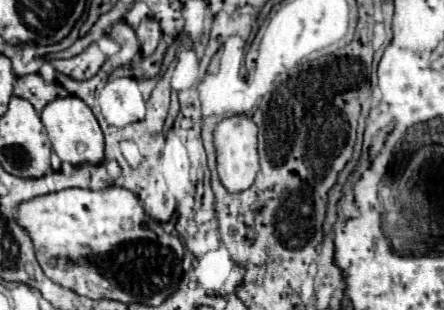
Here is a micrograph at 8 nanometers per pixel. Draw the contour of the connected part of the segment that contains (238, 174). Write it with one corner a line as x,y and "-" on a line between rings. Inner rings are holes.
236,114
232,118
224,118
216,130
214,130
214,144
216,144
216,162
218,162
218,174
226,190
240,192
252,186
256,180
256,174
260,172
258,162
258,144
256,144
258,126
254,120
246,114

